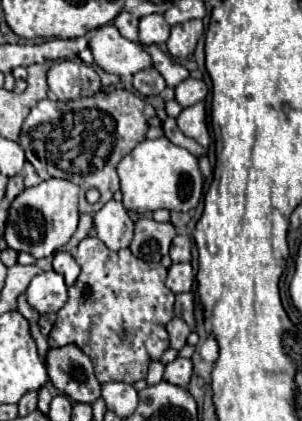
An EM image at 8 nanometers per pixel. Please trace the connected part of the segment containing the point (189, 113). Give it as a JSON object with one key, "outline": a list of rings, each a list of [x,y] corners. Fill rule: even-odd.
{"outline":[[[203,102],[183,108],[181,114],[177,116],[177,126],[181,128],[181,132],[185,136],[197,140],[203,148],[209,146],[211,138],[209,138],[209,130],[207,130],[207,122],[205,122],[205,104]]]}

